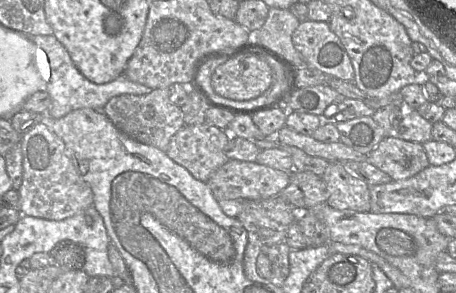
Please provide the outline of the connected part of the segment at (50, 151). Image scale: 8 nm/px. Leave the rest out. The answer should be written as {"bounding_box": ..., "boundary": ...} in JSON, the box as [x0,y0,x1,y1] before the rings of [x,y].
{"bounding_box":[18,124,93,221],"boundary":[[[45,124],[35,125],[21,138],[23,180],[18,193],[22,215],[61,221],[78,213],[85,213],[93,205],[93,193],[78,174],[66,155],[64,142]]]}

